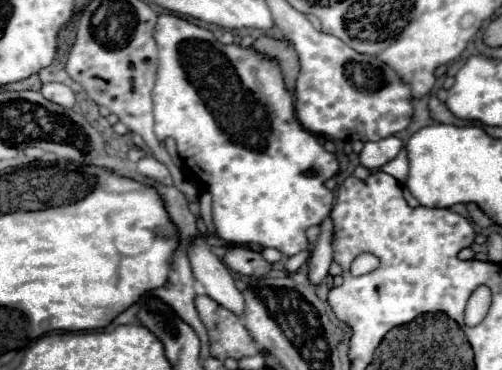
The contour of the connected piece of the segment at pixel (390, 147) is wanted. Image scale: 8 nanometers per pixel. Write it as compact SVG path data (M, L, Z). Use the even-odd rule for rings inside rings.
M387 137L381 141L369 141L365 143L363 151L359 153L359 161L367 169L379 169L387 161L395 159L395 155L401 151L403 141L397 137Z

